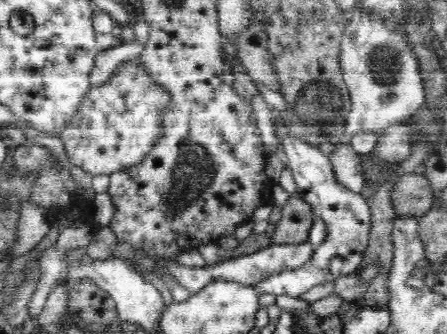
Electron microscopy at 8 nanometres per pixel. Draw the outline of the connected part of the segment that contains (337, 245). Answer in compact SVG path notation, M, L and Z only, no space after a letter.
M271 113L273 127L277 128L275 131L284 149L285 165L289 165L296 183L297 195L311 206L314 218L322 219L325 222L328 236L323 244L316 246L313 258L303 267L273 274L253 287L260 295L273 294L278 297L299 298L299 295L306 293L312 287L358 272L370 241L370 207L360 193L355 193L337 182L329 155L321 152L318 147L291 136L283 114L277 116L278 123L275 123L274 118L275 116Z

